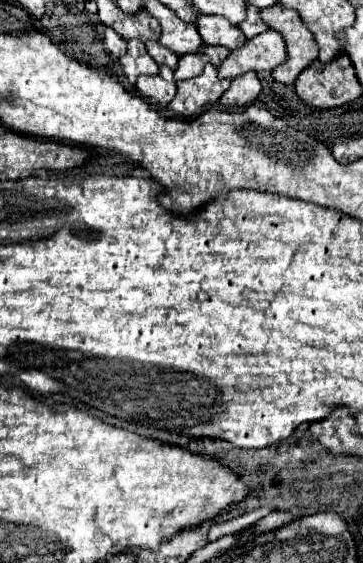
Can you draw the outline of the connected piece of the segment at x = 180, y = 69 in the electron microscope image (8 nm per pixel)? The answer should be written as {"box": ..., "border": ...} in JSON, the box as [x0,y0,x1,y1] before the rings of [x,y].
{"box":[175,45,213,81],"border":[[[203,45],[201,51],[197,53],[187,53],[179,57],[177,69],[175,69],[175,81],[183,81],[189,77],[195,77],[201,73],[201,67],[205,67],[205,63],[213,63],[207,55],[207,47]]]}

